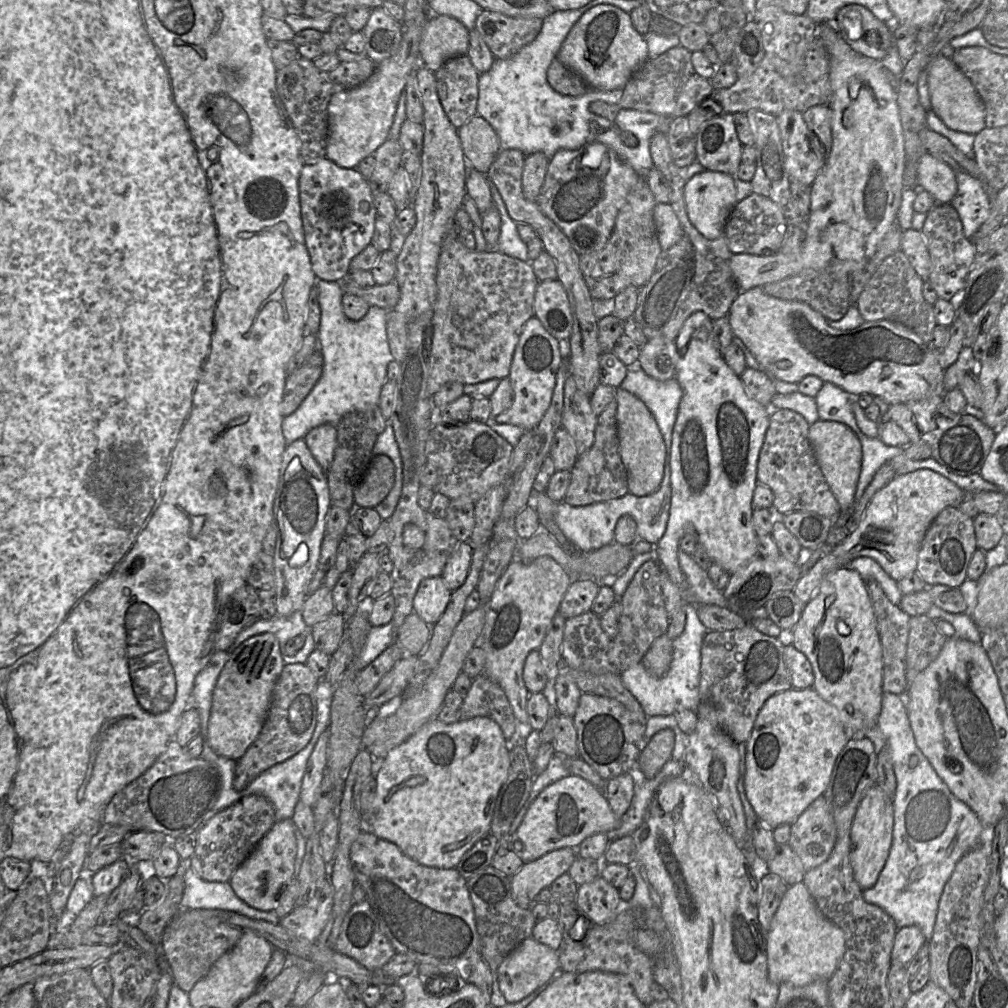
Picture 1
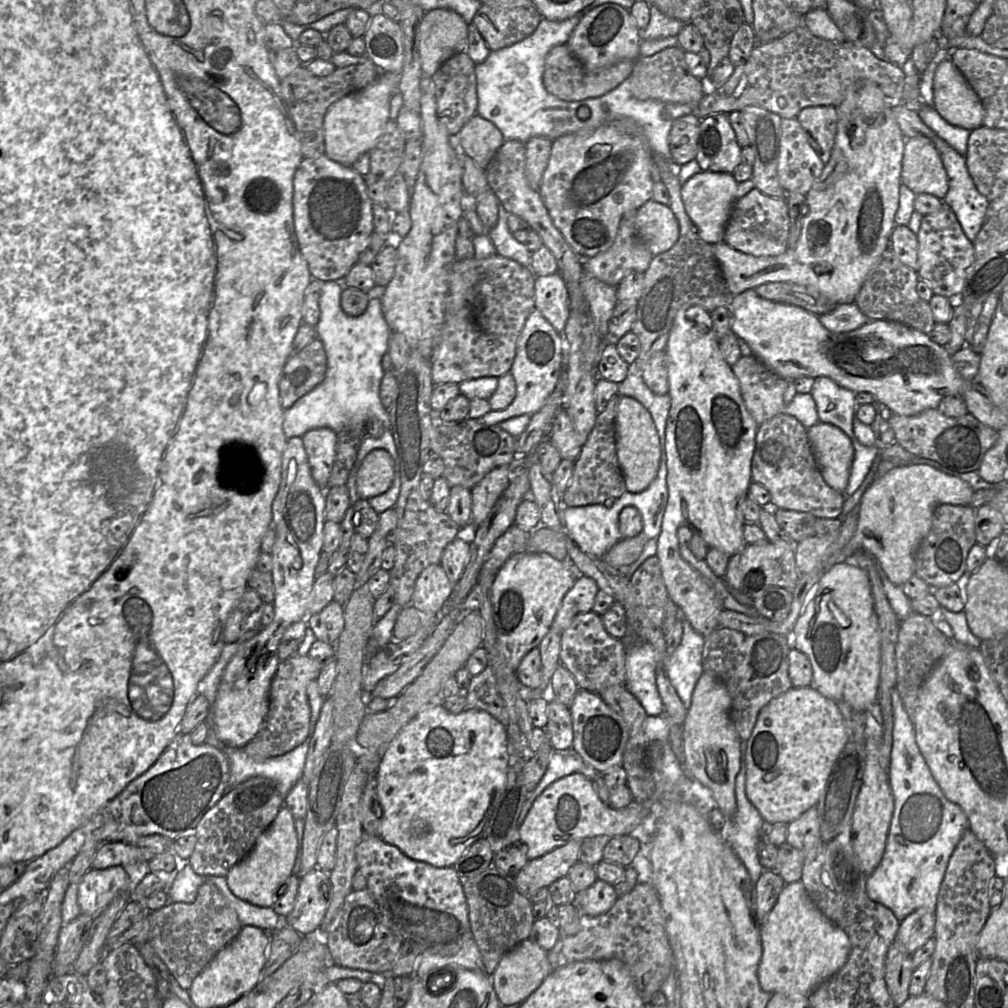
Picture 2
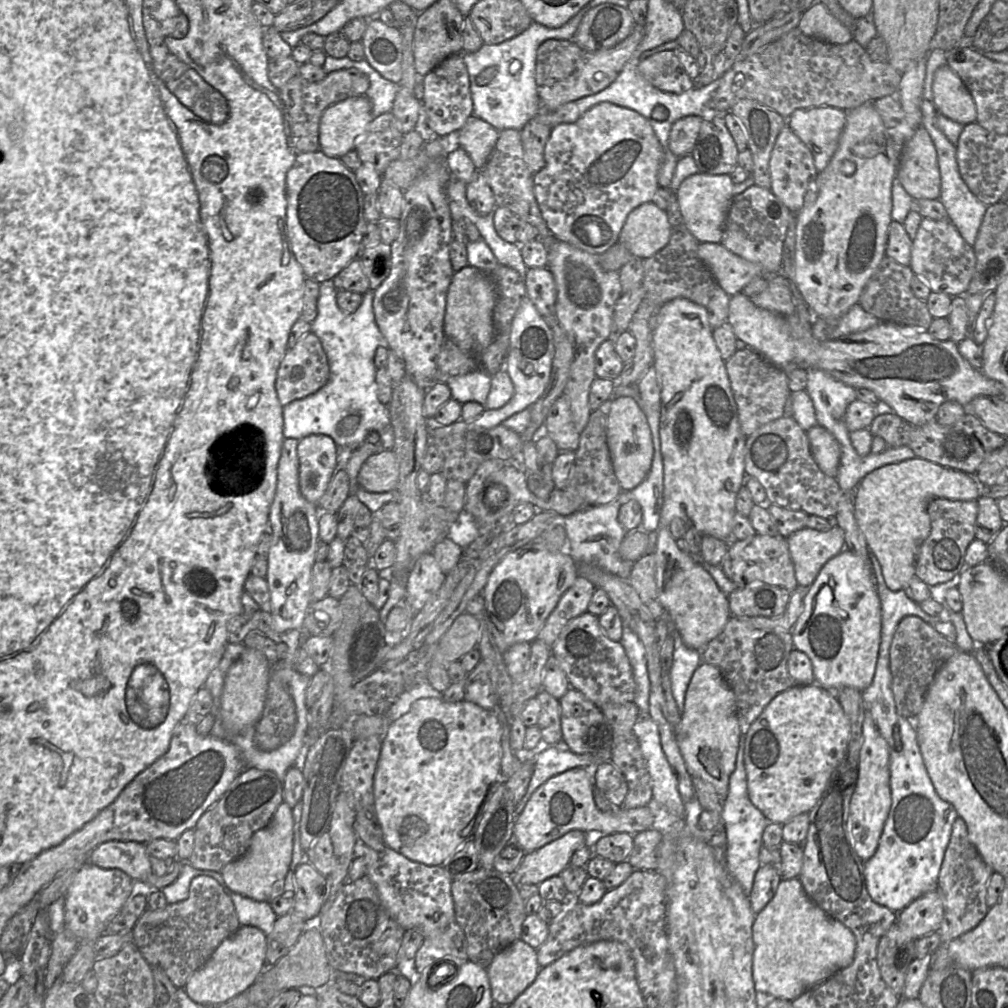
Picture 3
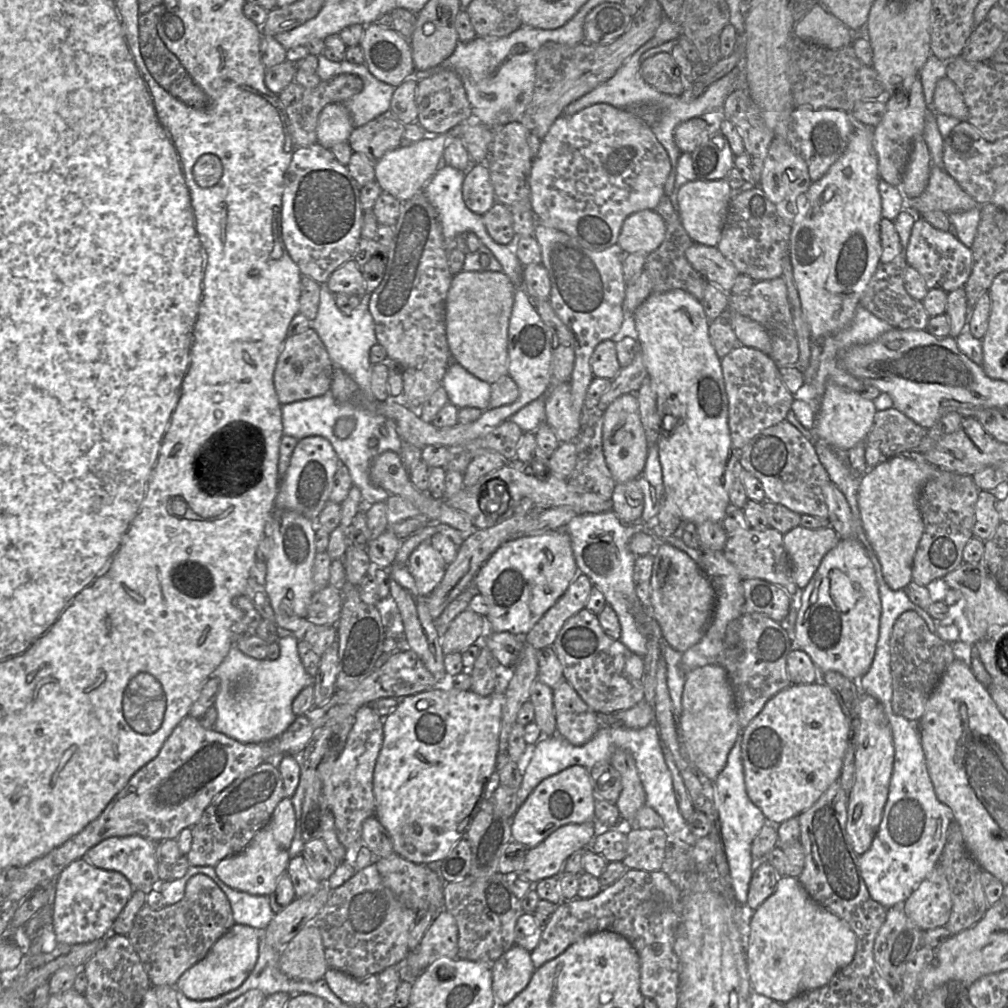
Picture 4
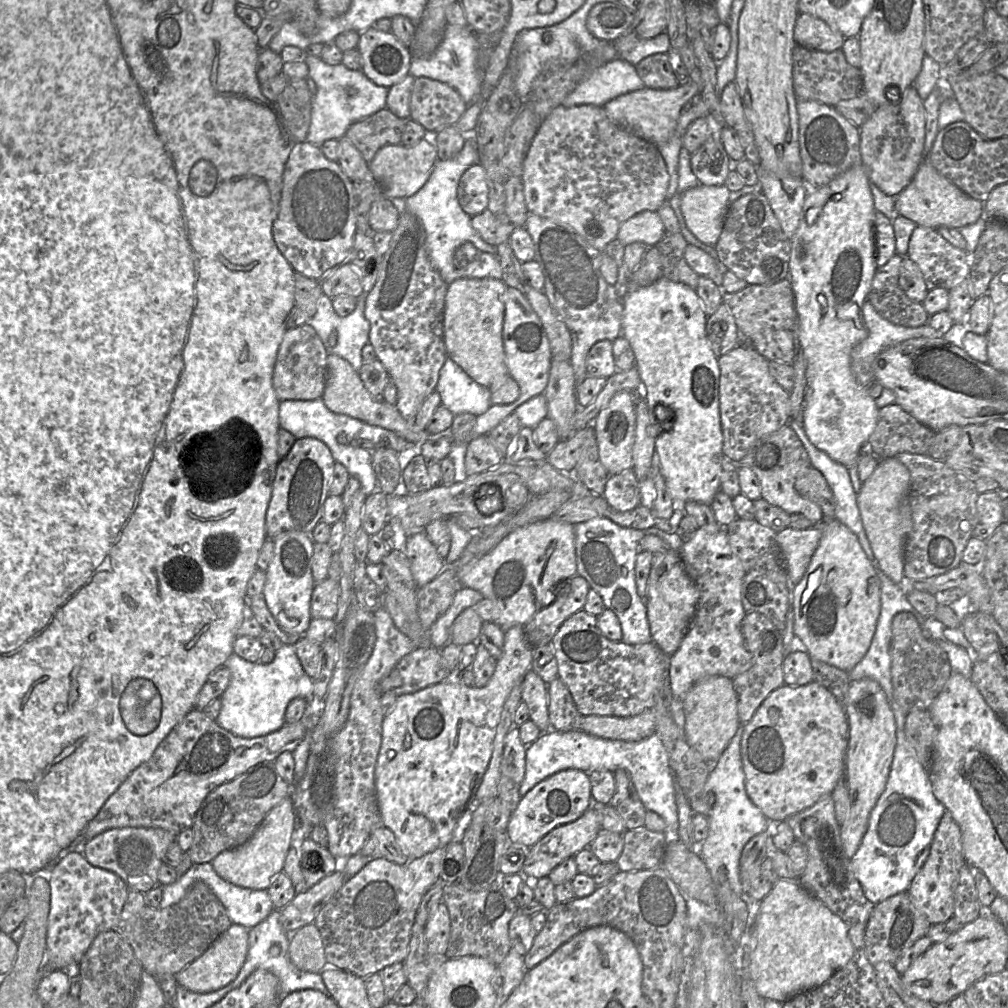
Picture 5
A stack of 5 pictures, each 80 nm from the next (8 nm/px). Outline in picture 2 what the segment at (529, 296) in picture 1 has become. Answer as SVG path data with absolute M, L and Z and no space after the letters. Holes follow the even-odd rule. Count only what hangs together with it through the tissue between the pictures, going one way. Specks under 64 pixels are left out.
M496 253L484 259L473 257L464 260L456 259L453 262L445 301L444 321L430 357L434 386L444 383L460 384L463 381L482 377L499 378L510 371L521 330L528 316L535 309L535 277L530 267ZM472 298L477 298L481 303L477 319L471 306Z

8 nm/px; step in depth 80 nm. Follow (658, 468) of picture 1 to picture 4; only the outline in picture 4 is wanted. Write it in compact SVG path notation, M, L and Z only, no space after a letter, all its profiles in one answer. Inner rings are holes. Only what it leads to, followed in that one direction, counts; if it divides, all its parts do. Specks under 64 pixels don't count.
M634 393L619 396L603 413L602 447L606 464L616 483L636 480L643 472L648 456L648 442L641 423L639 405Z

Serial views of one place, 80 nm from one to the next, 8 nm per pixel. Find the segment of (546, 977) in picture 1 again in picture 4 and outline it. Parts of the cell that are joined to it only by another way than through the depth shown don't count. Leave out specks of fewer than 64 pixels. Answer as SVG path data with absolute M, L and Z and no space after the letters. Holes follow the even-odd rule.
M514 944L491 967L495 999L509 1003L527 986L534 970L530 952Z

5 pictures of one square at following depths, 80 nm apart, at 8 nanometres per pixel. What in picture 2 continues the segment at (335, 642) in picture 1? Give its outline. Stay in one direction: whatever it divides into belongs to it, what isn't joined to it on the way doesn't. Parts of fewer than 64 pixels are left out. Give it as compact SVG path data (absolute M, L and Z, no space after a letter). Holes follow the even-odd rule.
M333 600L319 613L307 615L305 621L317 640L334 645L344 628L343 606Z

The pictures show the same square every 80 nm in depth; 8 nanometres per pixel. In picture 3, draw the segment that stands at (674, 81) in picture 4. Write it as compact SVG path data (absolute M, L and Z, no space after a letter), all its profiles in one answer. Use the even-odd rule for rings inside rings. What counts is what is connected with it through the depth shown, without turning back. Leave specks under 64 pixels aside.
M671 50L641 59L638 70L648 83L662 92L682 94L694 88L693 80Z

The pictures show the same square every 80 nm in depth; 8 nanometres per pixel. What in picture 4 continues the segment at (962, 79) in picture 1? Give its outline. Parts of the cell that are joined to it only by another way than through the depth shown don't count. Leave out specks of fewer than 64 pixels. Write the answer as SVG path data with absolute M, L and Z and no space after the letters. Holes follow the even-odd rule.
M941 78L935 86L933 105L934 112L967 121L968 108L960 91L948 78Z

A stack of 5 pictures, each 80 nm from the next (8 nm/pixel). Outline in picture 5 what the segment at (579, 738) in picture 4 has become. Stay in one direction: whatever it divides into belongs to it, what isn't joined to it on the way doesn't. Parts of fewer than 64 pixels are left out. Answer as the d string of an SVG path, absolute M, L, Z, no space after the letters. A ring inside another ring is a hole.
M557 677L547 685L547 692L551 728L563 732L575 730L573 722L581 714L567 686Z

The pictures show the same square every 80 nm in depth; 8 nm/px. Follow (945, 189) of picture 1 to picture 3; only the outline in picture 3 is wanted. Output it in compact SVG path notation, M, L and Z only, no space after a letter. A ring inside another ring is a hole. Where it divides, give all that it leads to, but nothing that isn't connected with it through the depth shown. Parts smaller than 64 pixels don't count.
M920 127L904 144L897 178L915 201L940 198L941 177L937 152L924 127Z

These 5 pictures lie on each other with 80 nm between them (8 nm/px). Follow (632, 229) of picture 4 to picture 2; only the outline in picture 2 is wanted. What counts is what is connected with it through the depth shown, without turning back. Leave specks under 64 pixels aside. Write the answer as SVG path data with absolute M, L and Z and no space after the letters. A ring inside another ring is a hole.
M653 200L636 210L636 232L653 256L671 249L679 238L679 224L668 205Z

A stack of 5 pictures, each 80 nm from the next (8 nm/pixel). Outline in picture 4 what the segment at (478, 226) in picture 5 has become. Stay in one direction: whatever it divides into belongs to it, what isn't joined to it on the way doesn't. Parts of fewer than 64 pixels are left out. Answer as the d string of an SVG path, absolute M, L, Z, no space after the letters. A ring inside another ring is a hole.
M495 203L482 215L483 223L491 238L503 245L514 245L516 233L513 228L512 213L508 207Z

